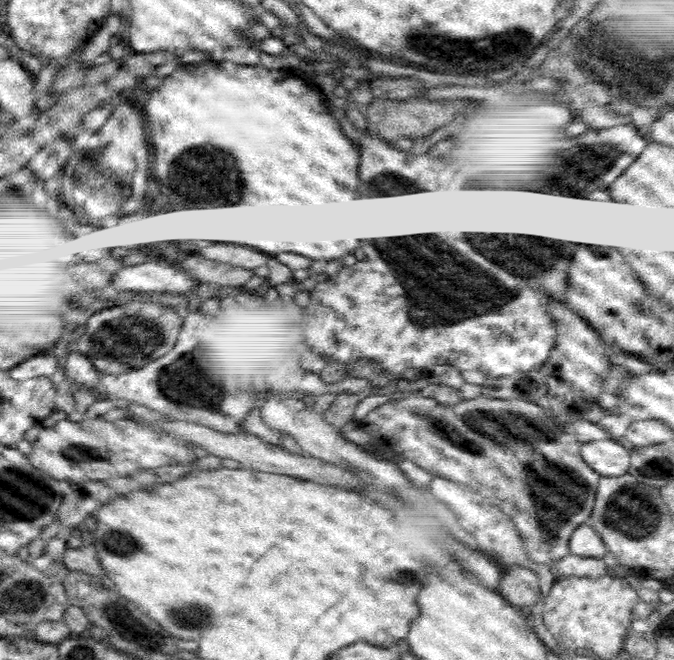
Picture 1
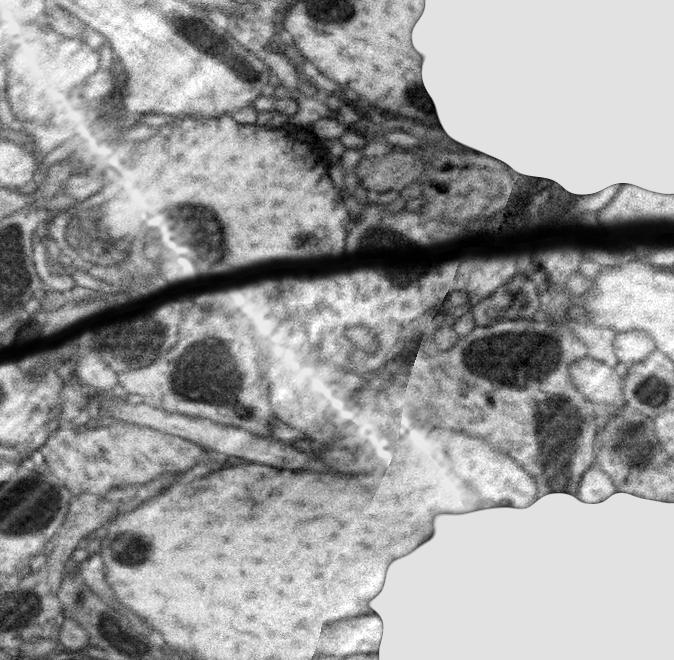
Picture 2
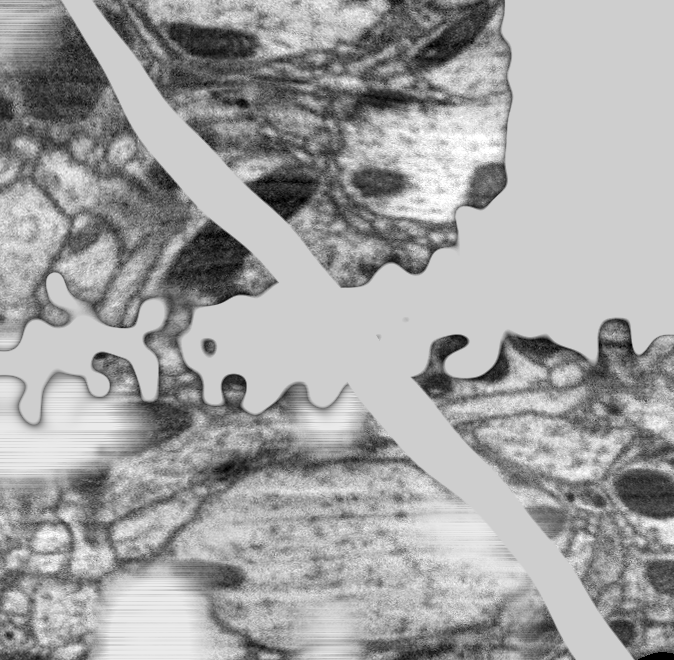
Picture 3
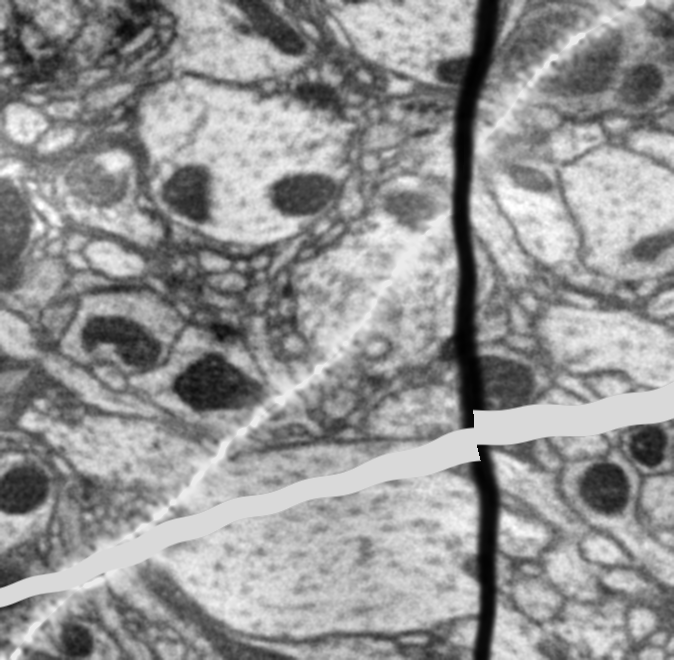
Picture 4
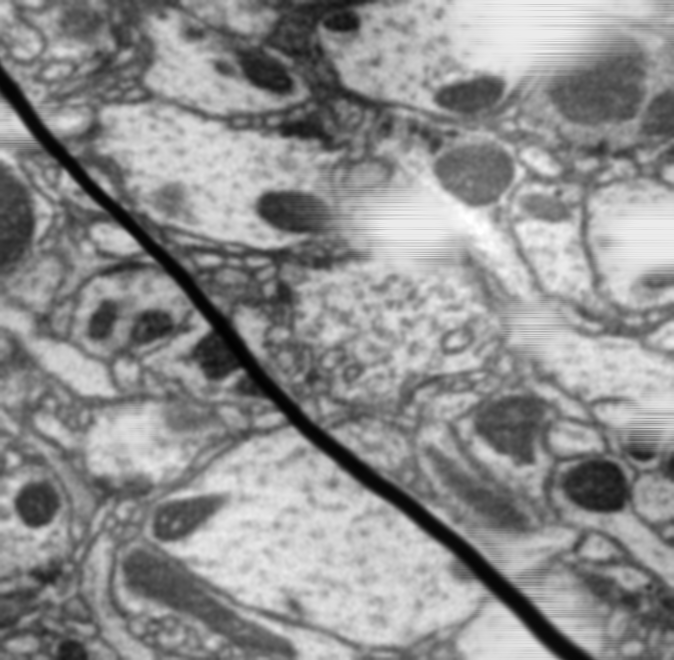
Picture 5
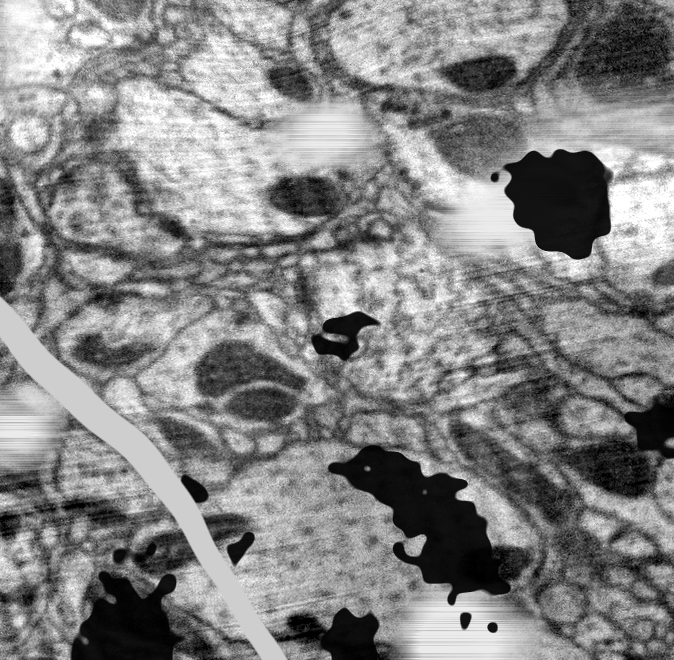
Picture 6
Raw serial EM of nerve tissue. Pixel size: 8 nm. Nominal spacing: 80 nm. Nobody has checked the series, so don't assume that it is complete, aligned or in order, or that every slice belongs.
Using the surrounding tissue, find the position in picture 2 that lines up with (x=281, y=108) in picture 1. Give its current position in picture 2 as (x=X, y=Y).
(x=278, y=169)

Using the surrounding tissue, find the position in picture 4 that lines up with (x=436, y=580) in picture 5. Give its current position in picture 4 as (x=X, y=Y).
(x=458, y=575)

